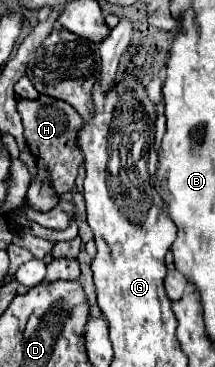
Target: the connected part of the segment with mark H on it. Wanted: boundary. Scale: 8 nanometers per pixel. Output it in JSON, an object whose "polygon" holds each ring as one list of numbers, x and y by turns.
{"polygon":[[40,96,38,100,18,100,18,114,22,116,24,138,36,158,36,164,44,170,48,168,48,174,52,174,52,188,58,194,70,192,74,188,78,166,84,160,84,154,76,142,78,132,84,126,80,114,70,104,52,96]]}

